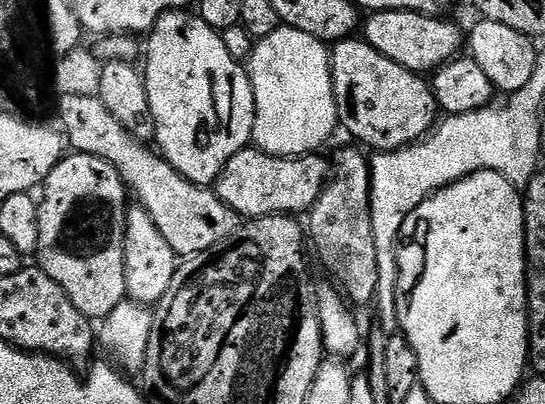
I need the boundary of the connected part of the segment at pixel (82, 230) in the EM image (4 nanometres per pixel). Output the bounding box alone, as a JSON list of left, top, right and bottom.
[35,152,127,320]

